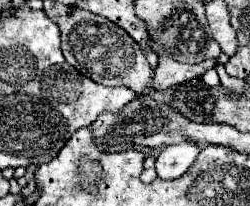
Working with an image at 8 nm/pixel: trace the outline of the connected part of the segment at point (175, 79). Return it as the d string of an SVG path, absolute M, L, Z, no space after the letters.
M159 56L159 66L155 68L151 86L155 90L169 90L169 88L175 88L183 82L189 82L189 80L201 76L203 72L211 70L213 66L215 66L213 60L207 60L205 64L181 64L167 56Z

